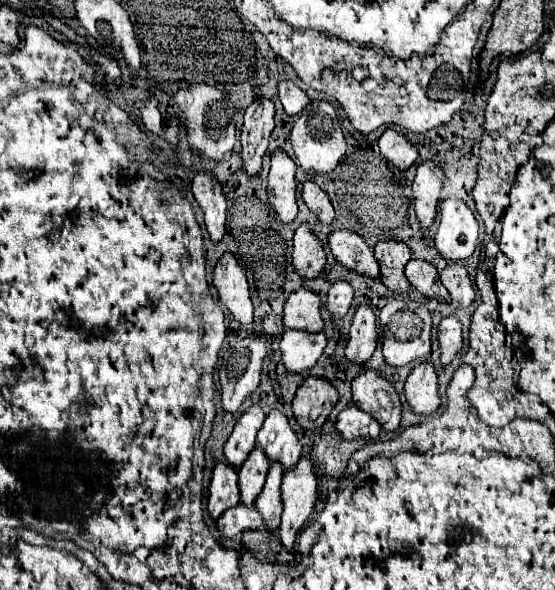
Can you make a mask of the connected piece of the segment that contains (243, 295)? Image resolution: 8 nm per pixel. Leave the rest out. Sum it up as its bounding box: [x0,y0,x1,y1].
[214,252,252,324]

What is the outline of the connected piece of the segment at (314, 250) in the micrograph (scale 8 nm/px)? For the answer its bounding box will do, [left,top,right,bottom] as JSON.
[294,222,326,278]

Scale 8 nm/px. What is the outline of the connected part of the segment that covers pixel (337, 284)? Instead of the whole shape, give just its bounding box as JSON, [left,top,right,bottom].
[326,280,354,316]

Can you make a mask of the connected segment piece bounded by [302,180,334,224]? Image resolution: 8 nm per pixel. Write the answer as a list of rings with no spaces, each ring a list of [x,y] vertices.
[[[306,180],[304,182],[302,198],[310,206],[310,210],[314,210],[318,214],[318,218],[324,224],[328,224],[328,222],[334,220],[334,206],[332,206],[332,202],[330,202],[328,194],[314,180]]]

